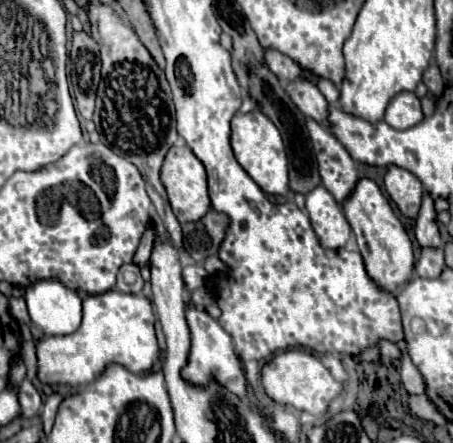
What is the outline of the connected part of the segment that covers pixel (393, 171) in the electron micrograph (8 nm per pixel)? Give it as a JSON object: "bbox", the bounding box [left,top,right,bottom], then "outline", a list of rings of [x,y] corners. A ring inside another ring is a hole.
{"bbox":[385,166,423,218],"outline":[[[389,166],[385,174],[385,190],[405,216],[415,218],[419,214],[419,206],[423,200],[423,184],[415,174],[399,166]]]}

